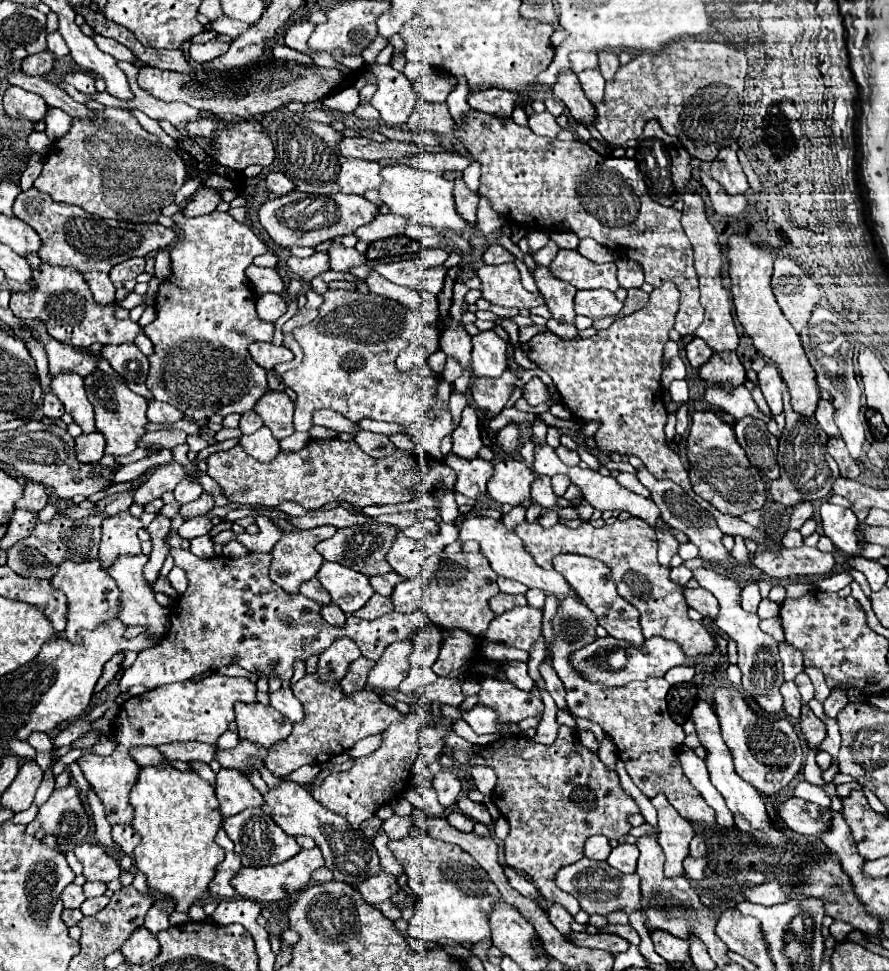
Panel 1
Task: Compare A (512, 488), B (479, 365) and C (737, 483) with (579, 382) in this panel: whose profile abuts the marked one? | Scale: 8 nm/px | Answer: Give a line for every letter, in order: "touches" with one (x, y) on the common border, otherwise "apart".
A: apart
B: apart
C: touches (692, 487)

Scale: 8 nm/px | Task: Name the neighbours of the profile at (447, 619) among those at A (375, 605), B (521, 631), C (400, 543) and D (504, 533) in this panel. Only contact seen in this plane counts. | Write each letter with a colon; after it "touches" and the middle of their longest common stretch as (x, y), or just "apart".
A: touches (391, 602)
B: touches (487, 626)
C: touches (423, 563)
D: touches (489, 563)

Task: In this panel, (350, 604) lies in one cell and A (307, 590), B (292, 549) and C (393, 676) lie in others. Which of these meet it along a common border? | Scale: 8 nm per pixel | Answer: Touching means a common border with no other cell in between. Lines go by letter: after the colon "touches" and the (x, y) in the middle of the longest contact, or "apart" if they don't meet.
A: touches (324, 588)
B: touches (318, 568)
C: apart

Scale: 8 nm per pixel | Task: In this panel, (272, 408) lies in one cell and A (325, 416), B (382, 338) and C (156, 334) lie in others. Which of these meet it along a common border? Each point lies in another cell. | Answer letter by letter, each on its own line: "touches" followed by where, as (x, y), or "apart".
A: apart
B: touches (293, 417)
C: touches (259, 397)

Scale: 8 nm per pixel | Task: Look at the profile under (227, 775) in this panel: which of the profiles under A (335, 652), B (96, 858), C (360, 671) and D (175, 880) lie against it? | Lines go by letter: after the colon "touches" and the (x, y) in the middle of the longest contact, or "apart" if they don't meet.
A: apart
B: apart
C: apart
D: touches (217, 802)

